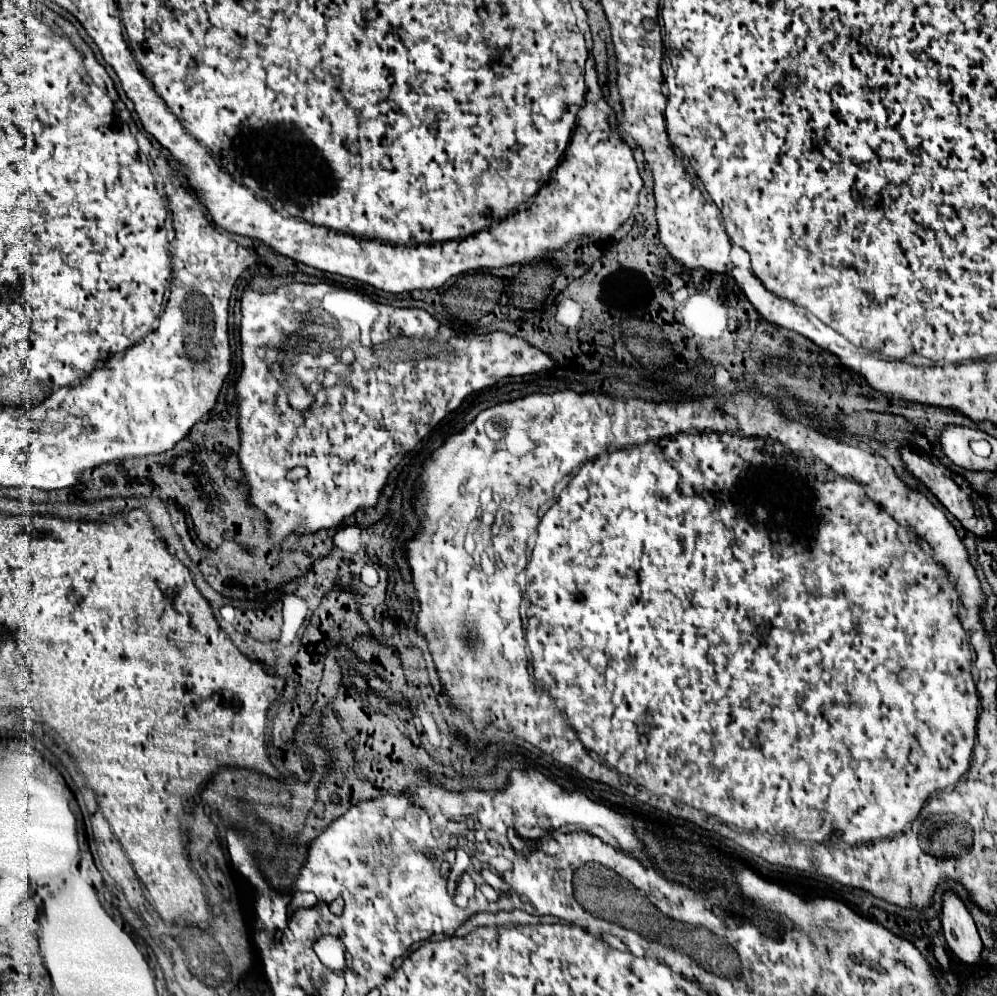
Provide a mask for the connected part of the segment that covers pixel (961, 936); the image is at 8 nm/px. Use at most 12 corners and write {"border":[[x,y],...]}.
{"border":[[943,892],[941,926],[953,954],[975,964],[977,926],[957,896]]}

